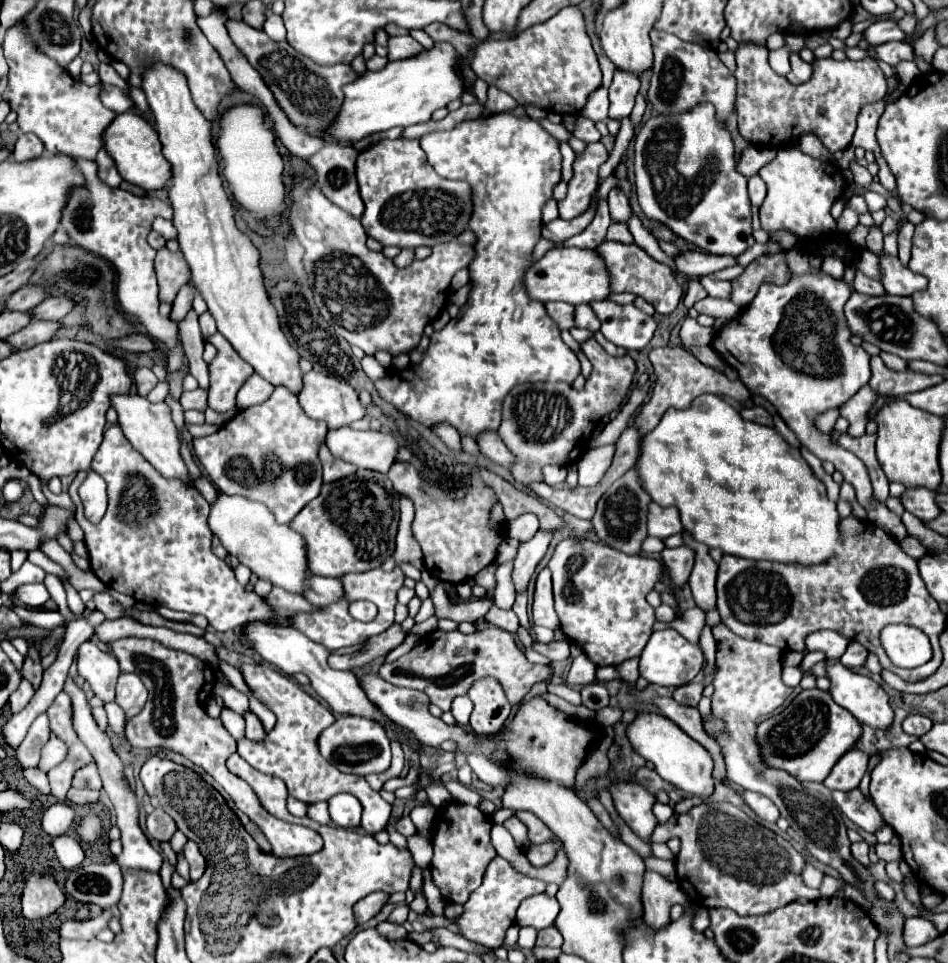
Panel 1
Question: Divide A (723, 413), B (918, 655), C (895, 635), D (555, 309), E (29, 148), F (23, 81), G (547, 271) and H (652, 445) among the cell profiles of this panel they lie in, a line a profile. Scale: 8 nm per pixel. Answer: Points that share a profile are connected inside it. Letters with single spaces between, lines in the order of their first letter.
A H
B C
D
E
F
G

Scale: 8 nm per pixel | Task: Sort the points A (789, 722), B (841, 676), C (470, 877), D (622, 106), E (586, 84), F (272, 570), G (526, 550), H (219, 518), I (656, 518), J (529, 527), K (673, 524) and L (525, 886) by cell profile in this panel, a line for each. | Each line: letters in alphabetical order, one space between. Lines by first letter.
A
B
C
D
E
F H
G
I K
J
L

